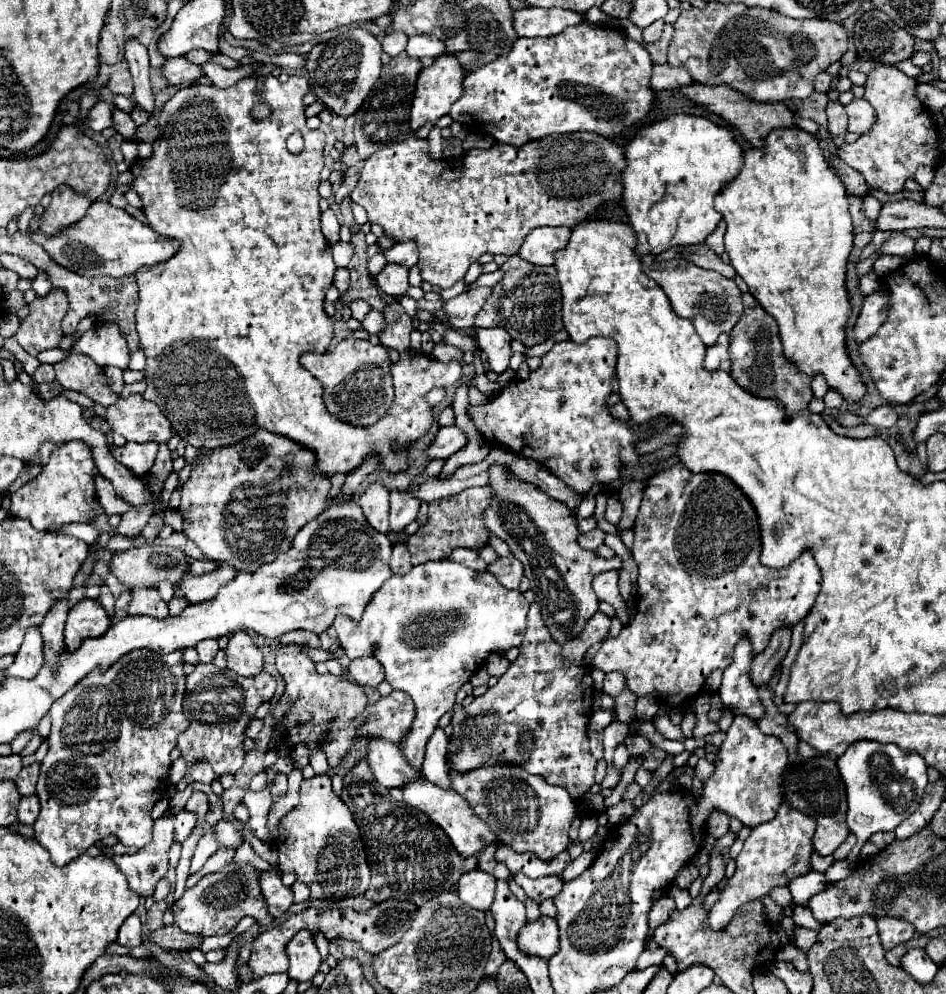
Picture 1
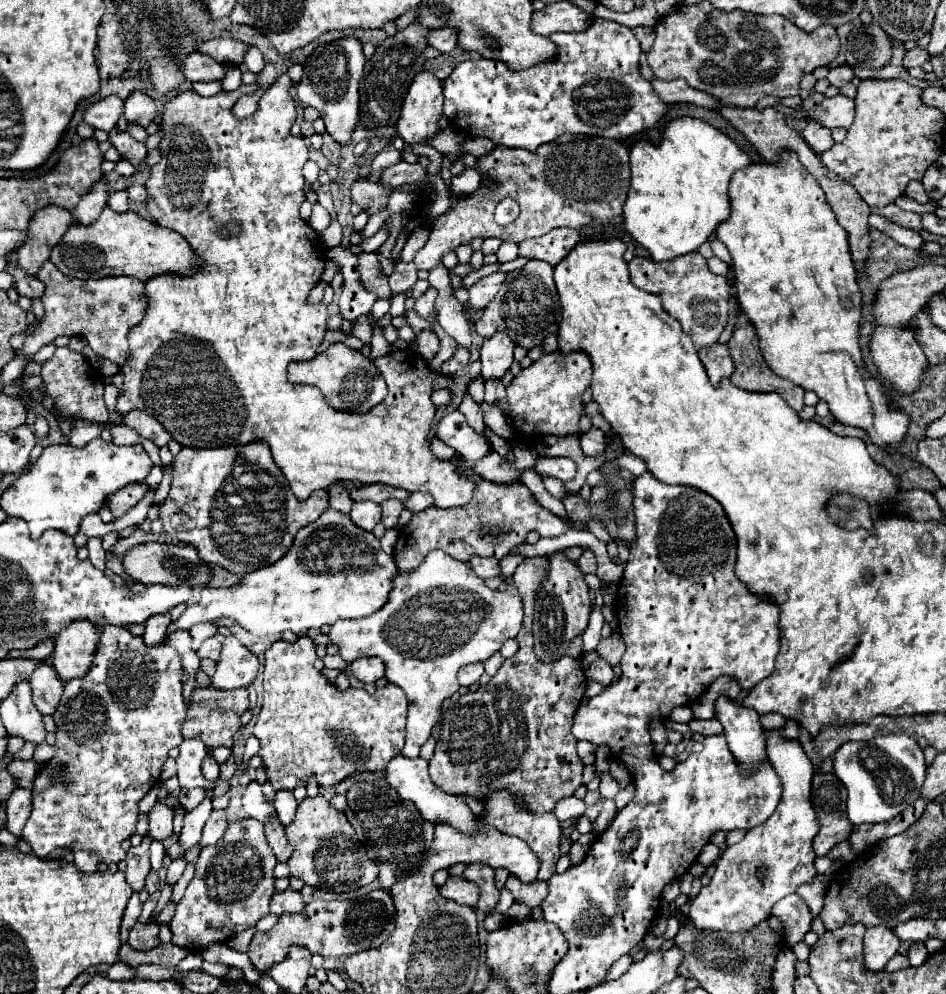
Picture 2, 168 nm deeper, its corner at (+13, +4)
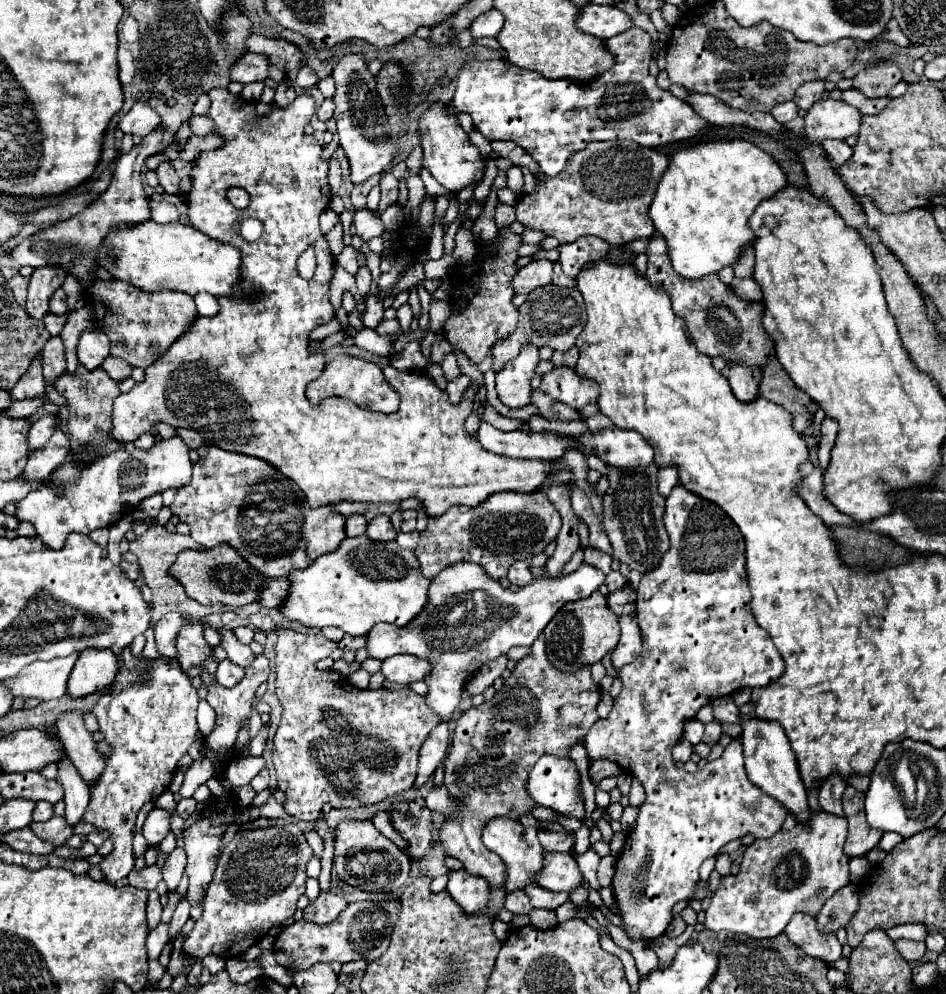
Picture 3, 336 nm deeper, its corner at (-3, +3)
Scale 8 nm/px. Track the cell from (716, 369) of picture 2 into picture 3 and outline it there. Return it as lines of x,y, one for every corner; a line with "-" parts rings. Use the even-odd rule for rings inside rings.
734,364
732,368
728,368
728,382
730,388
734,392
734,396
740,402
752,402
758,398
760,390
760,370
750,370
748,366
742,364

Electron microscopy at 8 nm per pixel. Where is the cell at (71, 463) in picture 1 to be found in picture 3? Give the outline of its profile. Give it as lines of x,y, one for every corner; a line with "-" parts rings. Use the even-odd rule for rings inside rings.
176,436
156,442
156,446
148,452
110,452
108,456
96,458
86,468
66,460
64,464
60,464
60,468
52,472
54,480
64,486
66,494
56,496
50,488
34,490
18,502
16,516
22,522
30,522
42,542
48,544
48,548
64,548
68,534
90,534
92,530
108,528
132,510
136,510
144,498
160,494
168,488
184,488
192,478
192,462
188,452
190,448
184,444
184,440

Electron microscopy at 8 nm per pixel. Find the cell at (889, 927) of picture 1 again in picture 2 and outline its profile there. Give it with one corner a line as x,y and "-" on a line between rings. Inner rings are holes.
870,927
864,935
864,961
866,969
880,971
896,955
900,939
896,939
894,931
888,927

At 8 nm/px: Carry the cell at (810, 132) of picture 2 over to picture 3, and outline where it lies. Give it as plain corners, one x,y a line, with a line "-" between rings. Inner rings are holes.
824,140
822,148
824,148
826,156
832,160
832,164
838,168
842,164
846,164
846,160
852,158
852,148
844,140

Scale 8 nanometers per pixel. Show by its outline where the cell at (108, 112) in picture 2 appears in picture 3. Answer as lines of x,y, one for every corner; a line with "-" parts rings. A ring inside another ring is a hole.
136,102
132,106
132,110
120,118
120,124
118,124
118,128
124,134
132,134
132,136
140,136
140,138
152,134
160,126
162,126
162,120
160,120
158,112
152,110
144,102

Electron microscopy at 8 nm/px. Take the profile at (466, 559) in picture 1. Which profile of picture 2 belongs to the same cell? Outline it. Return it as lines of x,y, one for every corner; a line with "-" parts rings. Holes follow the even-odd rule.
472,557
472,561
468,561
472,571
480,577
480,579
490,579
500,575
500,567
498,567
498,559
494,557

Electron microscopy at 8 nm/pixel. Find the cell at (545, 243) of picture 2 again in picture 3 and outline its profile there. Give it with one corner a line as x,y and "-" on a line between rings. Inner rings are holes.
582,236
572,244
558,246
558,250
560,250
558,262
562,264
564,274
576,278
580,270
604,260
610,250
610,244
596,238
596,236

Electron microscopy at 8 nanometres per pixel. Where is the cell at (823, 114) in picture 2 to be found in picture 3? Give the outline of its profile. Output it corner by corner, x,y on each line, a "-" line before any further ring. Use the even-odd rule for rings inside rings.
820,100
812,110
806,114
806,140
820,144
822,140
846,140
848,136
858,134
860,128
860,110
848,106
840,100

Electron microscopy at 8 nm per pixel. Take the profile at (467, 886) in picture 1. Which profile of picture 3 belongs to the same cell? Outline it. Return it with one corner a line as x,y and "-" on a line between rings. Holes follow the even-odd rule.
452,870
448,872
448,894
462,910
482,910
490,900
490,886
482,876

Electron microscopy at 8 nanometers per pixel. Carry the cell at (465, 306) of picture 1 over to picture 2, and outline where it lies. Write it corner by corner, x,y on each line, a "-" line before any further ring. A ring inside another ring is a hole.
492,273
488,277
482,277
472,287
468,287
468,307
462,311
464,317
470,321
472,315
480,309
484,309
494,295
498,293
498,285
506,279
506,273

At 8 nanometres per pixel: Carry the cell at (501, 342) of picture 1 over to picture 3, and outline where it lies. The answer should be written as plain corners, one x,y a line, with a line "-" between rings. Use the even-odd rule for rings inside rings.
526,344
522,352
510,360
502,372
496,374
496,392
504,406
508,408
522,408
530,404
532,386
530,380
534,378
534,370
540,362
538,348

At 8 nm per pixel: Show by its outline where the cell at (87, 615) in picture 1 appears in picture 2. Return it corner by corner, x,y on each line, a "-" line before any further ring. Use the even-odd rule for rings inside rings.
70,623
56,637
52,665
62,681
86,675
98,643
98,633
92,623

